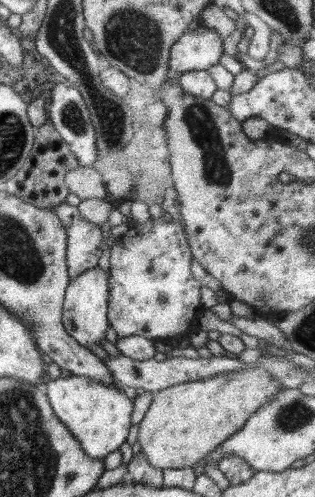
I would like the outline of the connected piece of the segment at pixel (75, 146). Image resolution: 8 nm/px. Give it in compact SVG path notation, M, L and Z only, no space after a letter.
M56 78L56 85L52 88L52 94L48 96L52 98L49 113L50 122L55 126L64 142L68 144L72 153L76 155L79 165L92 167L96 163L96 155L98 155L96 131L81 92L76 87L66 85Z

